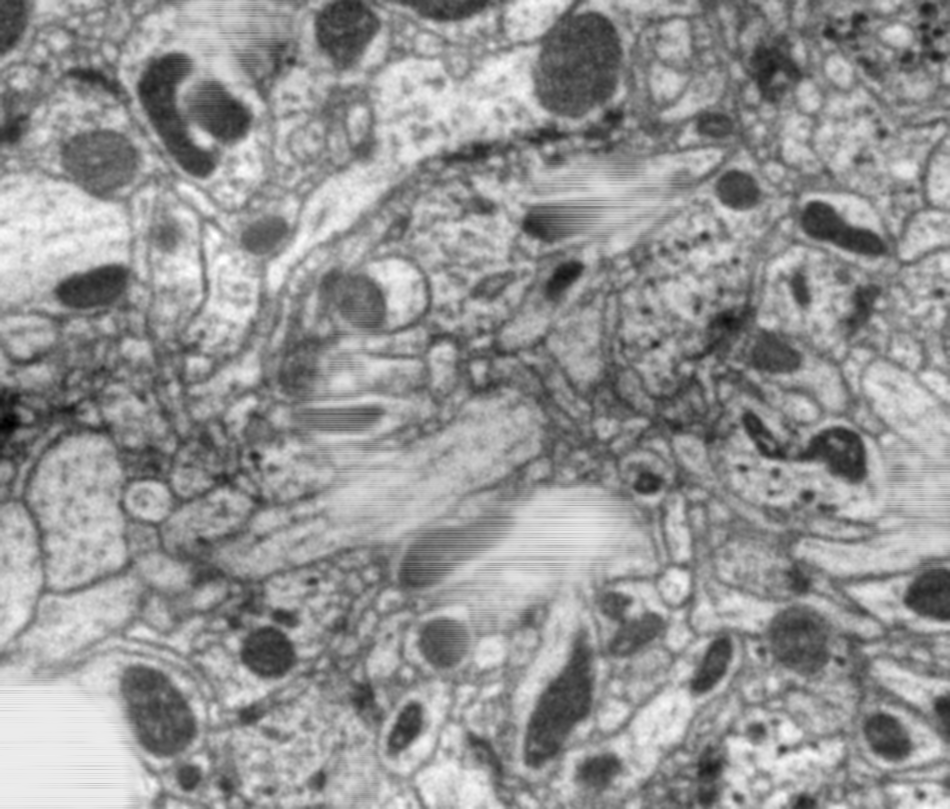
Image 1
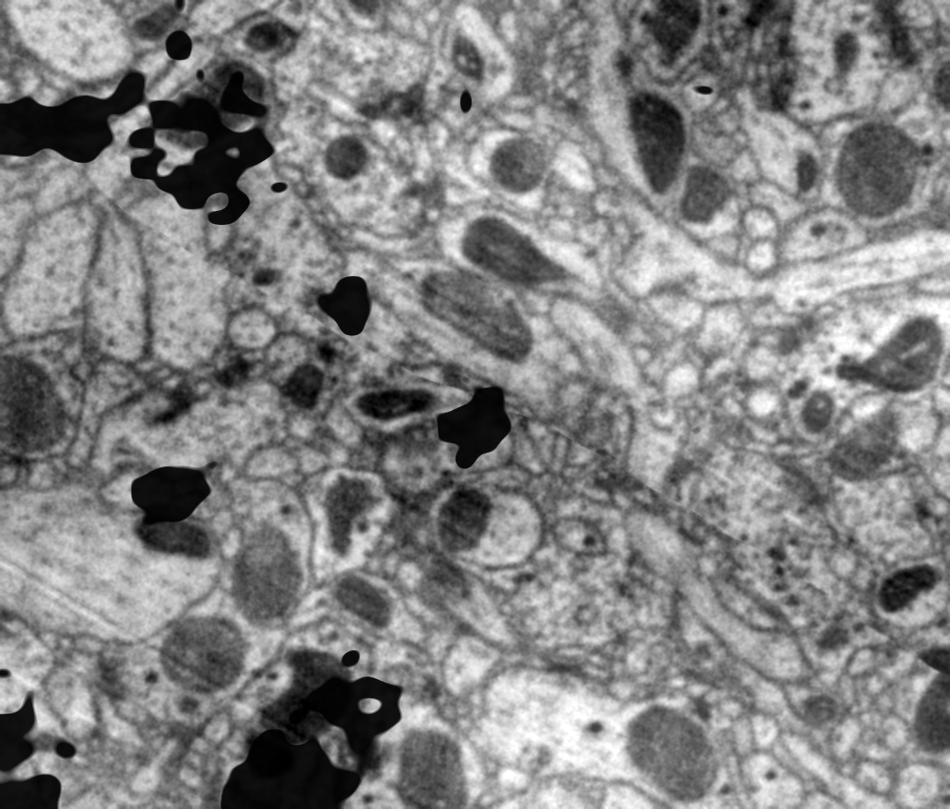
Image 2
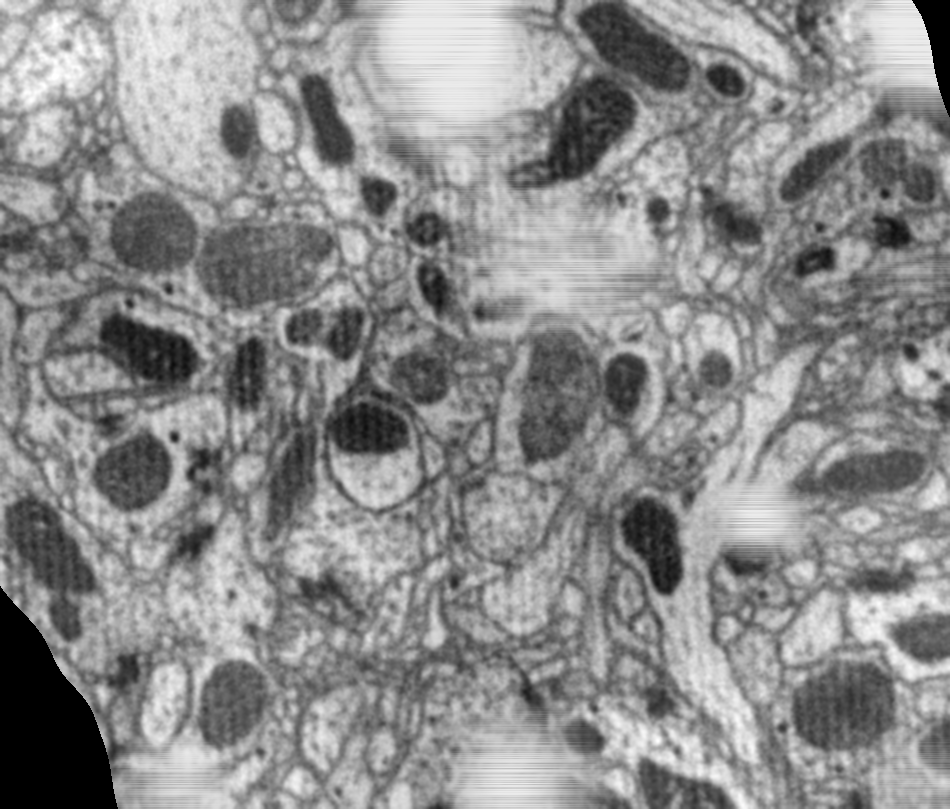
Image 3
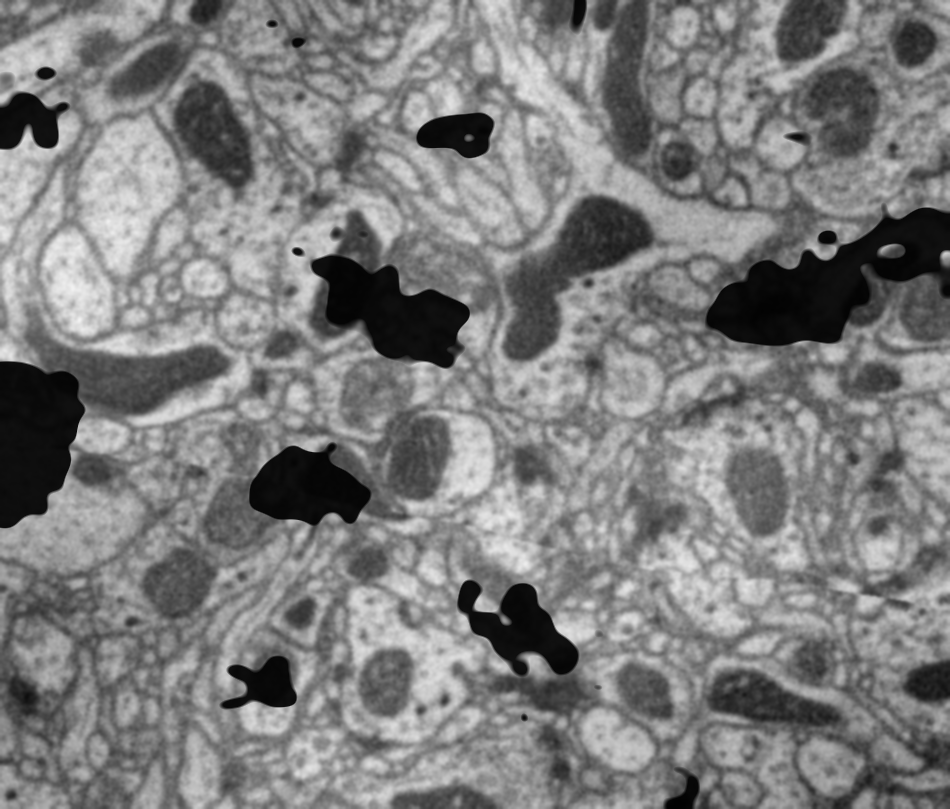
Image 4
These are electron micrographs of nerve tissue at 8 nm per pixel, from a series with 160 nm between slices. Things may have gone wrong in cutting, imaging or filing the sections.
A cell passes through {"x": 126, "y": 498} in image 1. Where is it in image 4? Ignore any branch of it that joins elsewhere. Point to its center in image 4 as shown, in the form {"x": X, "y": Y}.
{"x": 200, "y": 277}

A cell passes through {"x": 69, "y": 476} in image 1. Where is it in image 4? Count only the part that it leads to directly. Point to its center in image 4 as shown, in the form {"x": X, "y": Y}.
{"x": 133, "y": 176}

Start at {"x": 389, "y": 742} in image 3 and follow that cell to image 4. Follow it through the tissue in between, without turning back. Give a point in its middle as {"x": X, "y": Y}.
{"x": 753, "y": 586}

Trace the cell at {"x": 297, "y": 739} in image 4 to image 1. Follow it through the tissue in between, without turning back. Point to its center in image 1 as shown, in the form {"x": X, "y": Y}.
{"x": 333, "y": 41}

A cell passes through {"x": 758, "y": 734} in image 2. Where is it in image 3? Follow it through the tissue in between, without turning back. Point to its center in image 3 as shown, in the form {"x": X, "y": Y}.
{"x": 302, "y": 782}

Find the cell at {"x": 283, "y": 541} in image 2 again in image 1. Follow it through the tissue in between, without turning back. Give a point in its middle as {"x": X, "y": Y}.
{"x": 178, "y": 294}

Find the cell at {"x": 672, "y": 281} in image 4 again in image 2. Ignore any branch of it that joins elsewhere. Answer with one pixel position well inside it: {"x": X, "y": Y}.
{"x": 672, "y": 307}

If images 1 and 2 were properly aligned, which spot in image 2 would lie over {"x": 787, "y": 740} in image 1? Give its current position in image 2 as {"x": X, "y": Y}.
{"x": 862, "y": 77}

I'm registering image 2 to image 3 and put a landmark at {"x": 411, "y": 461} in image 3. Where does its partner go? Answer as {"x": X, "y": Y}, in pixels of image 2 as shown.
{"x": 517, "y": 492}

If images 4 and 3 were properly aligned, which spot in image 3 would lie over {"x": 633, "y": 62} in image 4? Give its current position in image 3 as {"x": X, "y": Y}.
{"x": 818, "y": 493}

